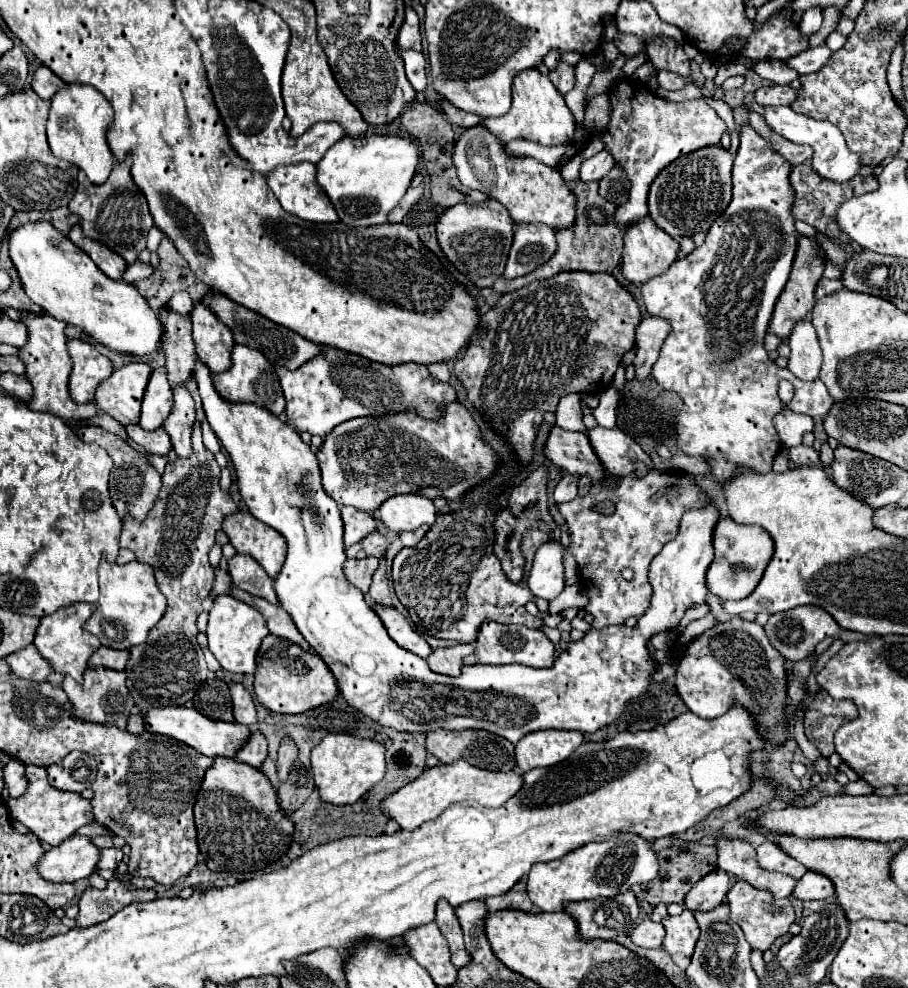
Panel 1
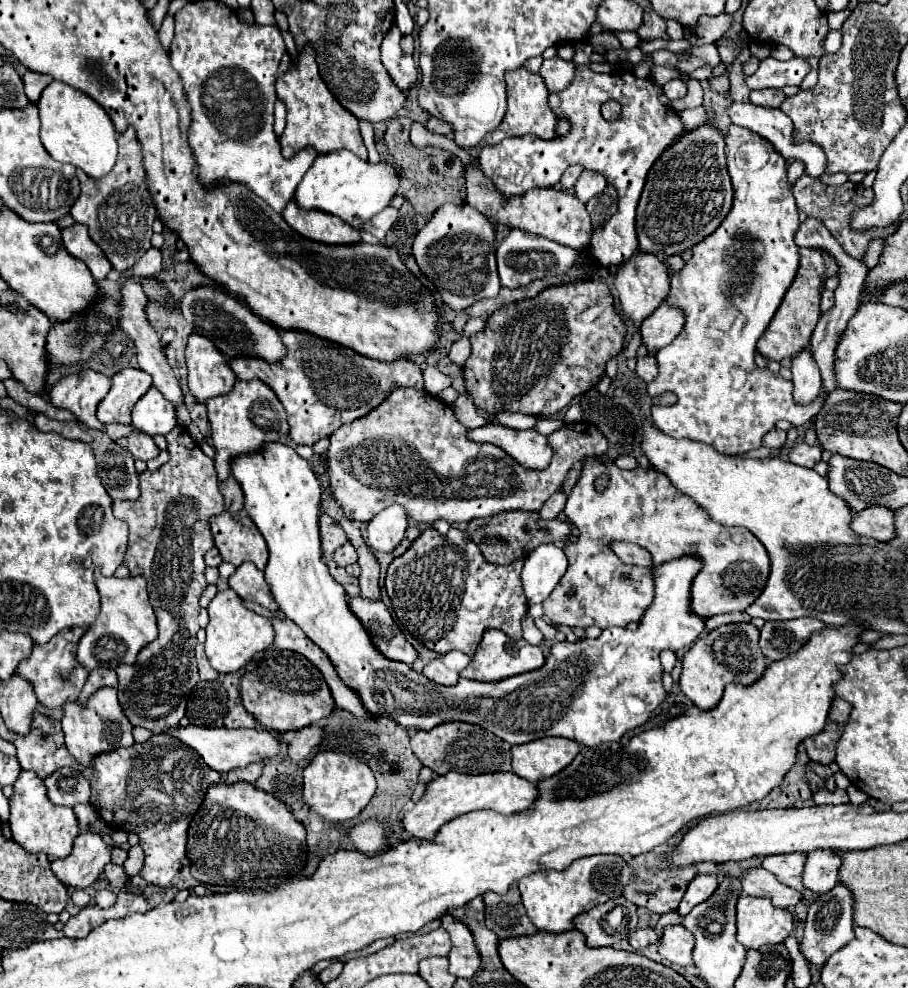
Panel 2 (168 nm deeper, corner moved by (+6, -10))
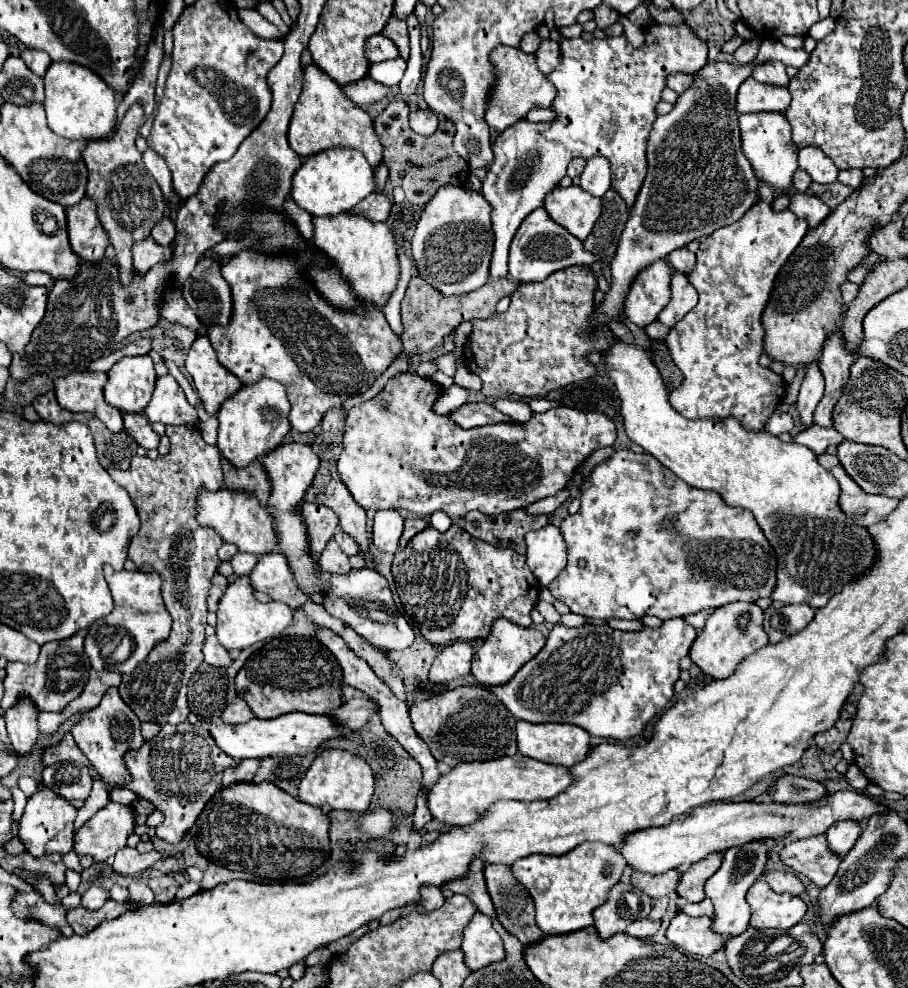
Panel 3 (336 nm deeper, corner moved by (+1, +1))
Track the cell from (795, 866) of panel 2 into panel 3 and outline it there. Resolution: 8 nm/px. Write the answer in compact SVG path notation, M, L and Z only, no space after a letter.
M826 837L794 841L782 847L780 861L800 875L806 875L818 889L824 889L840 865L840 857L828 851Z

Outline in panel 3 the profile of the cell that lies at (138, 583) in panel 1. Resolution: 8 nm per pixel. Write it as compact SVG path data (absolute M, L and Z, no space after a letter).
M108 565L104 567L104 577L110 585L114 597L114 609L110 615L98 619L86 635L84 651L90 659L90 665L100 669L112 669L120 673L132 673L132 669L146 659L152 647L166 639L172 627L170 613L164 607L160 597L160 575L156 571L114 571Z

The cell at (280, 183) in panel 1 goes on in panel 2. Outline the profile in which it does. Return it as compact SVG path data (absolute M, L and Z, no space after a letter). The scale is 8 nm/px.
M289 202L283 210L285 222L301 236L321 244L359 244L361 236L349 224L343 224L339 216L317 210L301 210L295 202Z

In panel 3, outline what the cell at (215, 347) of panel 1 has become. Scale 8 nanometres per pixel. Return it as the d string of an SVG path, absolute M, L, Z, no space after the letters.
M198 337L192 343L186 359L186 369L192 375L204 409L210 415L216 415L218 405L242 387L242 381L218 363L216 351L208 337Z

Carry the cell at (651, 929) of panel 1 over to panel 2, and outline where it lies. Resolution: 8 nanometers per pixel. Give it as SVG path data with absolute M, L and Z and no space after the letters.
M645 928L645 930L637 930L637 932L633 932L633 936L631 936L631 946L633 946L633 950L641 950L641 948L645 948L645 946L649 946L649 944L655 944L659 940L659 936L655 934L655 930L653 928Z

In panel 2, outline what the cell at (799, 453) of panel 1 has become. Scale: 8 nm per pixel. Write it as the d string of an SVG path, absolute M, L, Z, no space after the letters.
M799 442L795 444L791 450L789 450L789 460L793 464L799 464L799 466L805 466L805 468L813 468L819 460L821 460L821 446L809 446L805 442Z

